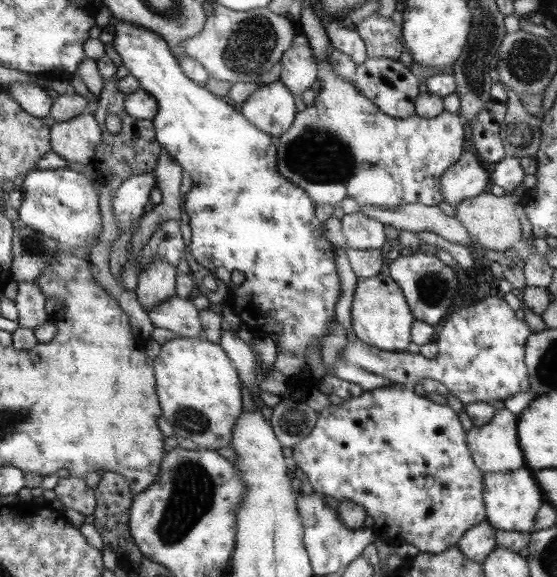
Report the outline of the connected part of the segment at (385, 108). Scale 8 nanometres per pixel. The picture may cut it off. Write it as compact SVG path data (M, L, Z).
M366 57L362 63L356 65L354 84L362 96L372 101L381 113L391 117L403 119L414 115L416 97L418 97L419 80L408 67L400 61L386 57Z

